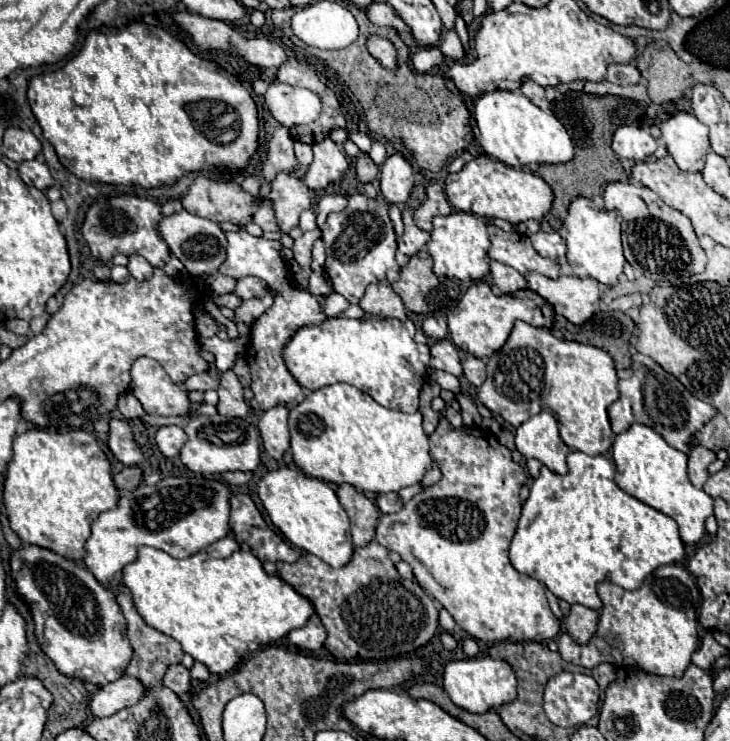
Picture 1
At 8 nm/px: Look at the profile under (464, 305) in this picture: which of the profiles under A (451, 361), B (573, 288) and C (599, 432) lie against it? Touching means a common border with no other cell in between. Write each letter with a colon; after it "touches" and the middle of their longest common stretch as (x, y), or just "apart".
A: touches (454, 344)
B: touches (544, 299)
C: touches (511, 331)

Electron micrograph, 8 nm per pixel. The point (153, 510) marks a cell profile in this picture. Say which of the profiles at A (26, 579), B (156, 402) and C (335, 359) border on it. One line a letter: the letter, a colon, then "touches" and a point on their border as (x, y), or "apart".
A: touches (93, 575)
B: apart
C: apart

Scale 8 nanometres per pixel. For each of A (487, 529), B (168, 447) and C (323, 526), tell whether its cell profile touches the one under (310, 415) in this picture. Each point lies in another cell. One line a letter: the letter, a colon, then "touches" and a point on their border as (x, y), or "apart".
A: touches (429, 449)
B: apart
C: touches (310, 476)

